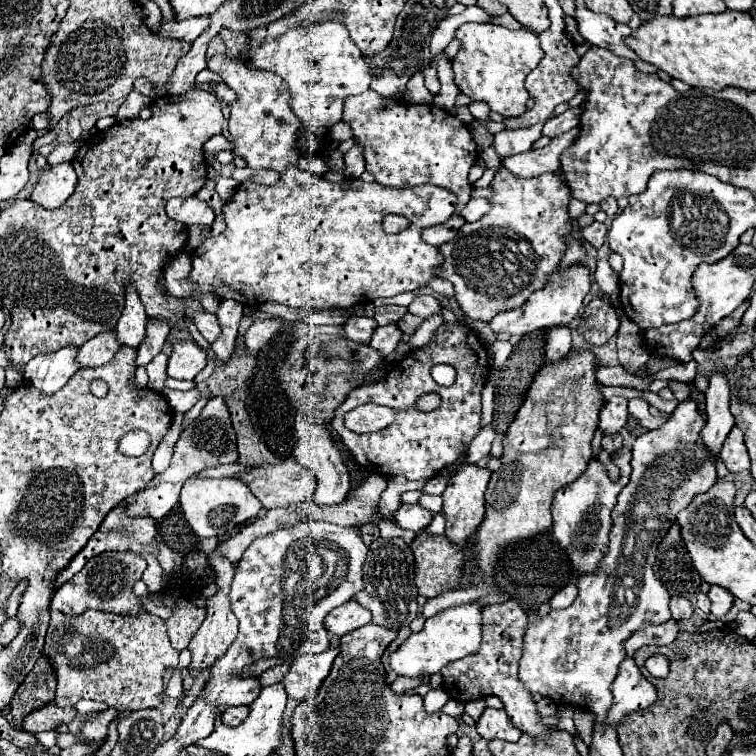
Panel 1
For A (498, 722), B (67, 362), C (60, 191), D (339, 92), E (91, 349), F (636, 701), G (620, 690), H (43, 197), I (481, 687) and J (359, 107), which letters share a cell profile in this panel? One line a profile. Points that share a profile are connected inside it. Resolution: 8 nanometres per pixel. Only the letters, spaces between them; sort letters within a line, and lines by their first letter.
A
B
C H
D
E
F G
I
J

